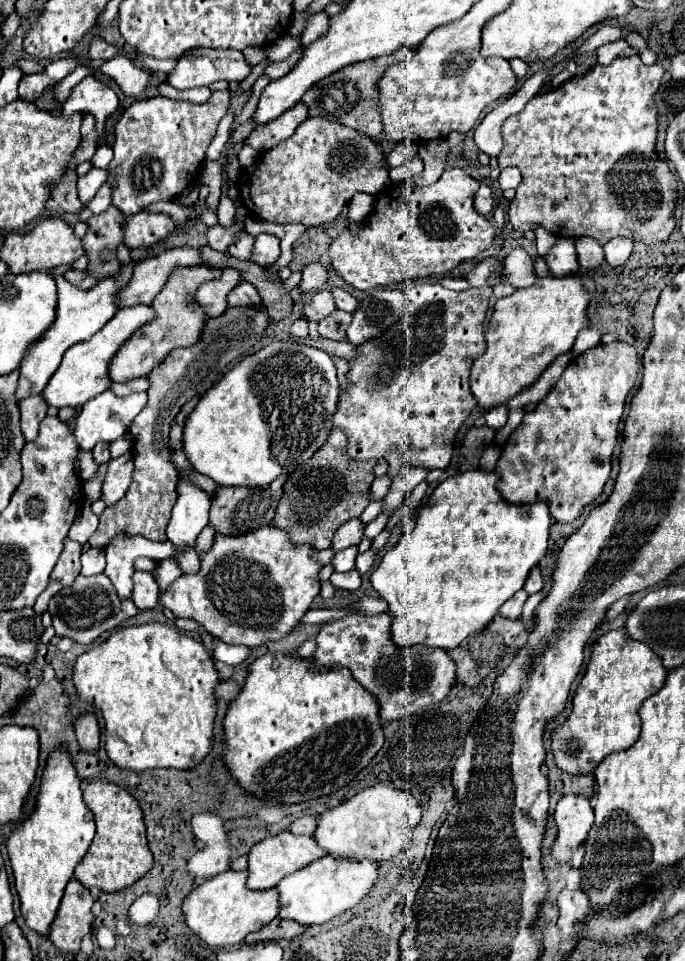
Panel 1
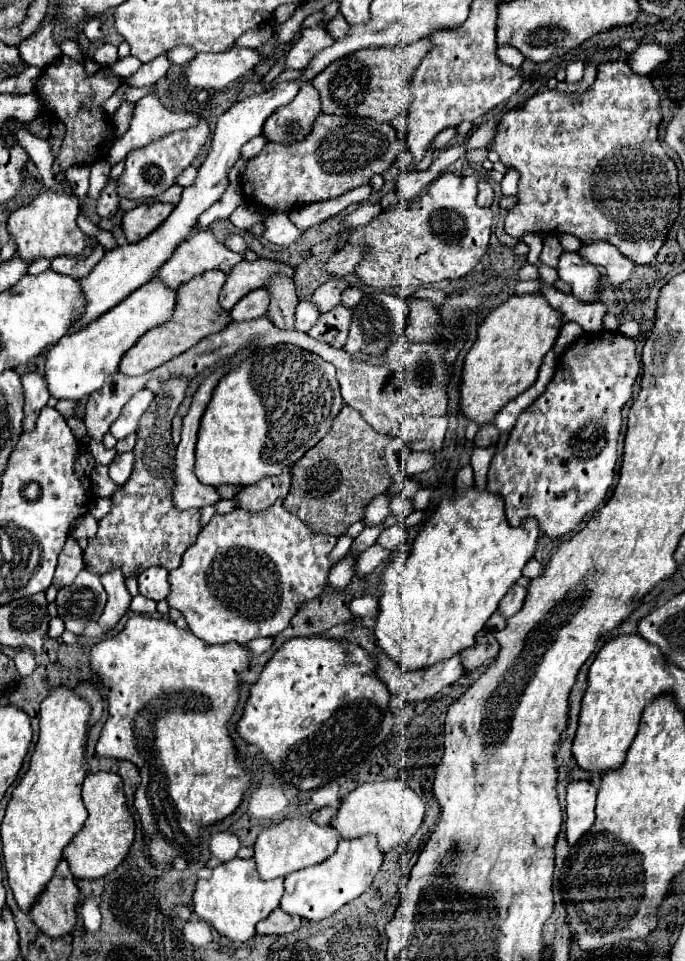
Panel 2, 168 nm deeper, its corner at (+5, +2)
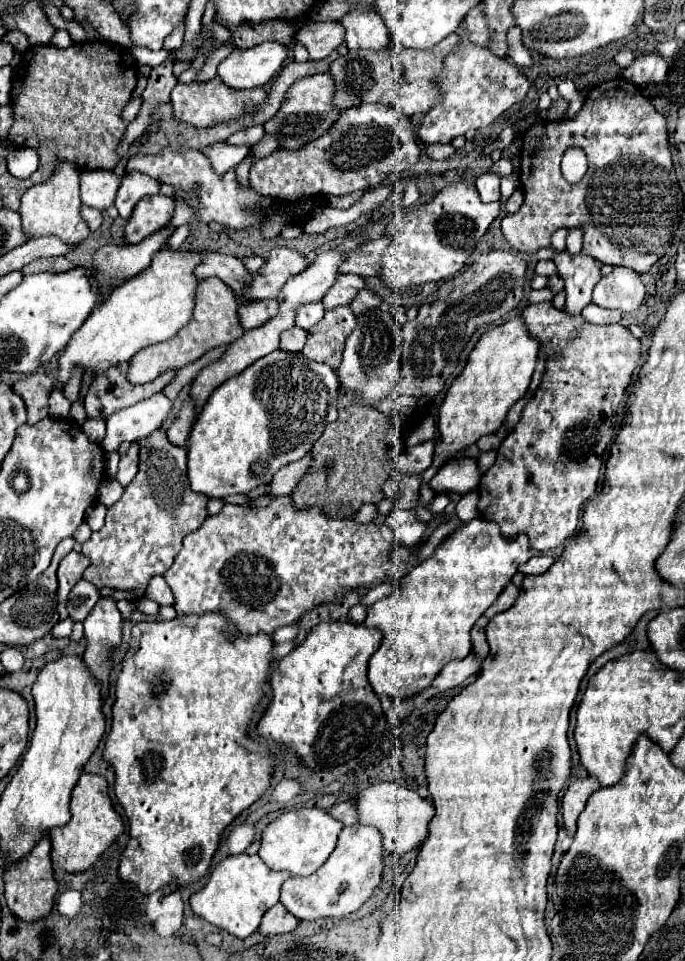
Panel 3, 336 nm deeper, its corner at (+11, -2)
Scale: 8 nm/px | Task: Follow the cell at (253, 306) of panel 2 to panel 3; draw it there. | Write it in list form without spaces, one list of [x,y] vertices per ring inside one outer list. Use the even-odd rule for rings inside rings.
[[[253,300],[253,302],[243,302],[239,306],[239,316],[245,330],[263,326],[267,320],[277,316],[277,312],[279,312],[277,300]]]

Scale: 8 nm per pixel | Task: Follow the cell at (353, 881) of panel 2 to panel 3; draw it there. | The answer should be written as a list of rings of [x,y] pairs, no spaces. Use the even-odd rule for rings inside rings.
[[[345,826],[341,840],[331,852],[329,860],[309,876],[291,876],[283,882],[281,902],[297,920],[319,920],[319,918],[343,918],[359,910],[381,884],[385,866],[381,832],[375,826]]]

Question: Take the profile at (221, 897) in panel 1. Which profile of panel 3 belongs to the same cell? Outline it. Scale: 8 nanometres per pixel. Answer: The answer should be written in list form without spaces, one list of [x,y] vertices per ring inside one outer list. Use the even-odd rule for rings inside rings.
[[[257,854],[227,856],[213,868],[205,888],[191,896],[191,908],[199,918],[227,930],[237,938],[247,938],[259,928],[263,914],[279,902],[281,884],[287,878],[289,878],[289,872],[269,870],[269,866]]]

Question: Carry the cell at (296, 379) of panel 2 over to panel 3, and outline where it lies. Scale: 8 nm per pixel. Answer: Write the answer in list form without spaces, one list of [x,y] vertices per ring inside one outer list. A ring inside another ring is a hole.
[[[281,350],[263,356],[245,368],[245,372],[225,380],[209,396],[189,434],[187,458],[191,488],[209,498],[225,498],[269,484],[279,468],[303,458],[323,434],[325,426],[337,420],[337,394],[339,380],[333,368],[313,362],[303,354],[289,354]]]

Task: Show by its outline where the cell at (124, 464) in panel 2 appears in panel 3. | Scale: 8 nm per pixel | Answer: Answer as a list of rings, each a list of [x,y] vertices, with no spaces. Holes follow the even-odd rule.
[[[133,442],[131,448],[129,448],[129,452],[125,456],[121,456],[121,462],[119,462],[117,482],[121,486],[127,486],[135,478],[137,464],[139,464],[139,442]]]

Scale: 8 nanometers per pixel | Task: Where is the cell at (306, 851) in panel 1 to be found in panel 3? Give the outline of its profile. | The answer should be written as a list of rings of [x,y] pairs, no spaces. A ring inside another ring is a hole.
[[[325,808],[289,810],[265,828],[261,836],[259,856],[271,870],[287,870],[293,876],[307,876],[329,858],[341,830],[343,824],[335,820]]]

